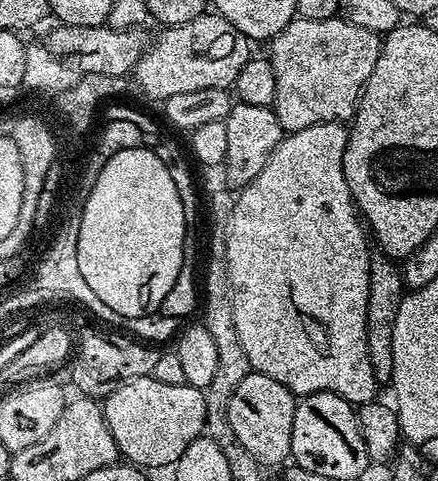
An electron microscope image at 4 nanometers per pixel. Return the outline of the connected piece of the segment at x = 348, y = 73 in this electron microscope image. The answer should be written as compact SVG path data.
M295 18L288 26L284 26L284 30L280 30L280 34L268 44L268 59L276 74L276 94L272 107L283 133L289 134L333 120L353 121L362 91L366 88L368 78L372 78L372 70L376 70L376 58L380 58L382 41L383 37L379 33L364 30L364 26L352 26L352 22L341 18L320 22Z

